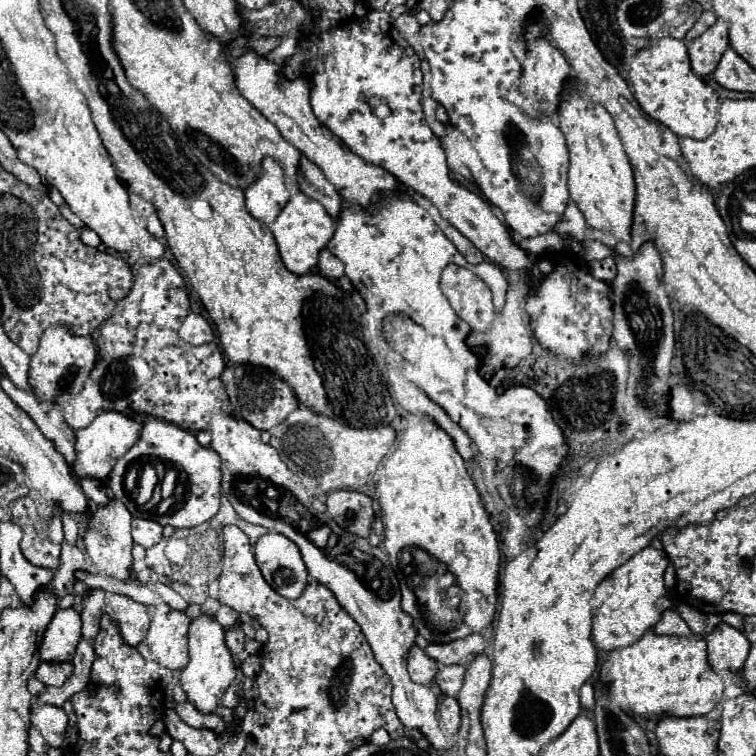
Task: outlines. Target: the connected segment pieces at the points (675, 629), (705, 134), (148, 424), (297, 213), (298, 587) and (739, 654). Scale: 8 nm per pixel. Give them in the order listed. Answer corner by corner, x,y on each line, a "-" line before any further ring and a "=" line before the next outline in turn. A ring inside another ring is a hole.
665,608
661,612
661,620
657,620
657,624
651,630
657,634
689,634
687,622
677,614
675,608
=
667,36
655,42
651,48
641,50
631,62
629,80
641,108
651,118
663,122
677,136
705,140
715,132
721,98
711,86
703,82
701,76
697,76
697,72
693,72
683,40
=
151,418
151,420
145,420
141,424
141,432
139,432
139,438
137,438
137,444
133,448
129,448
129,452
125,452
113,472
109,474
107,478
107,484
111,486
113,494
125,504
125,508
133,514
133,516
143,516
143,518
151,518
151,520
157,520
161,526
169,524
173,528
193,528
193,526
199,526
203,524
205,520
209,520
211,516
217,514
219,510
219,492
221,492
221,458
213,452
213,450
207,450
203,446
199,446
199,442
195,440
195,434
191,434
189,430
177,426
177,424
169,424
165,420
159,420
159,418
-
147,456
155,456
155,458
163,458
163,460
169,460
177,466
181,466
185,472
187,472
187,482
189,482
189,488
183,488
183,490
177,490
177,492
171,492
171,496
167,500
159,500
155,506
139,506
135,502
135,496
133,496
133,484
127,480
127,472
129,472
129,462
131,460
143,460
=
295,192
269,228
275,234
279,254
283,258
285,266
295,274
303,274
311,266
317,264
319,250
327,244
327,240
335,232
335,220
333,220
333,216
329,216
329,212
325,212
325,208
317,200
313,200
301,192
=
265,532
255,542
255,560
265,582
285,598
297,598
311,580
299,548
279,532
=
717,622
707,636
709,644
709,662
717,670
737,670
743,666
747,654
749,654
749,640
743,632
737,628

